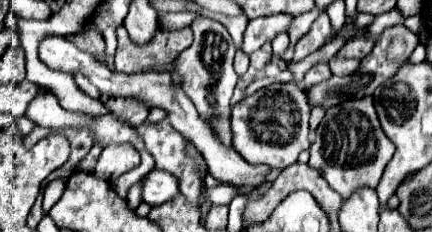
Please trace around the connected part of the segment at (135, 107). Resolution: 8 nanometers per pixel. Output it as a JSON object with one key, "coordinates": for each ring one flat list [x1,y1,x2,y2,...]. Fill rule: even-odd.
{"coordinates":[[110,97,104,103,104,107,108,109,108,113,112,113,114,117,118,117,134,127,140,125,142,121,146,121,146,117,148,117,148,107,132,97]]}

